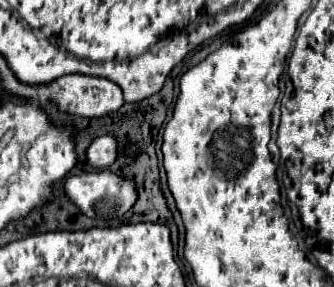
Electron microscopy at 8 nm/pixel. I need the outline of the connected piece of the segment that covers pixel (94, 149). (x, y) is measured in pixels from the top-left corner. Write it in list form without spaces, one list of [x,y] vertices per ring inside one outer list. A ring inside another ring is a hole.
[[[103,135],[103,137],[97,137],[91,147],[87,149],[87,161],[93,165],[93,167],[99,167],[99,169],[105,169],[109,167],[115,159],[117,159],[117,139],[113,135]]]

